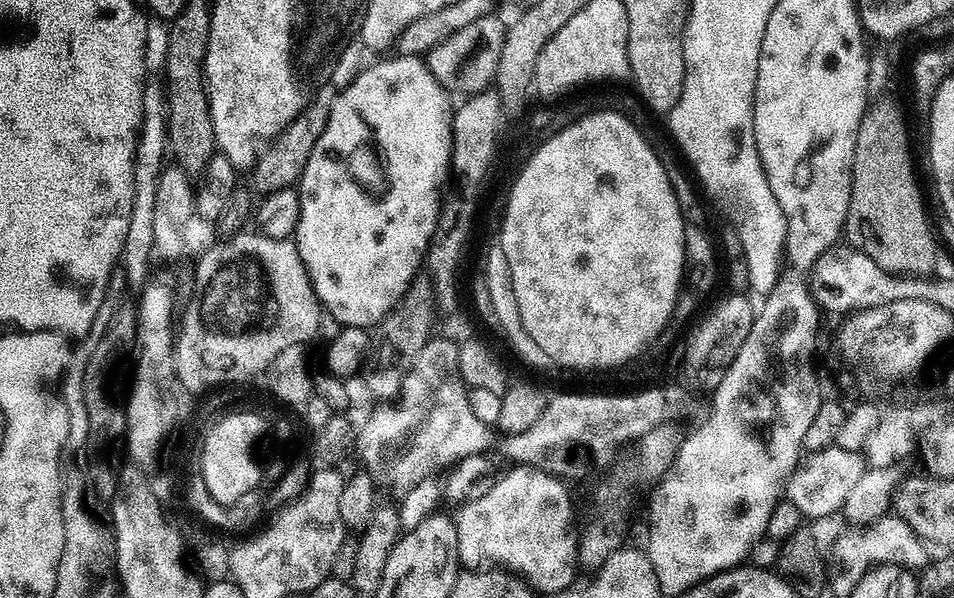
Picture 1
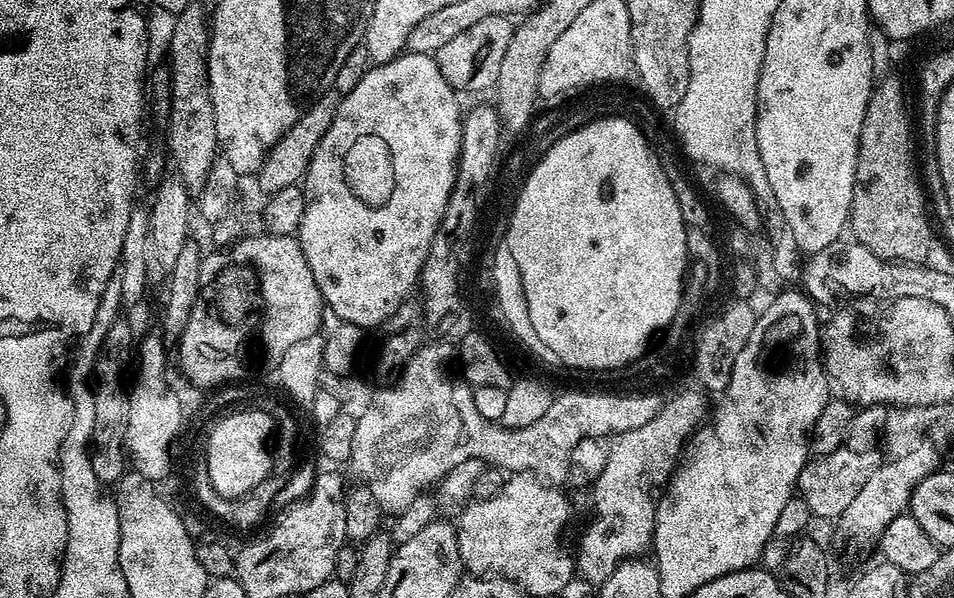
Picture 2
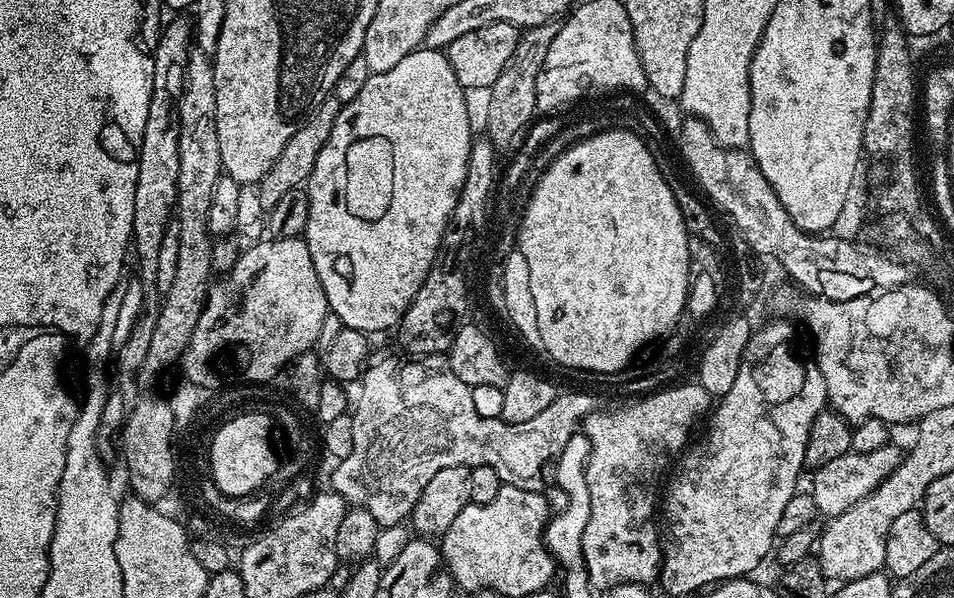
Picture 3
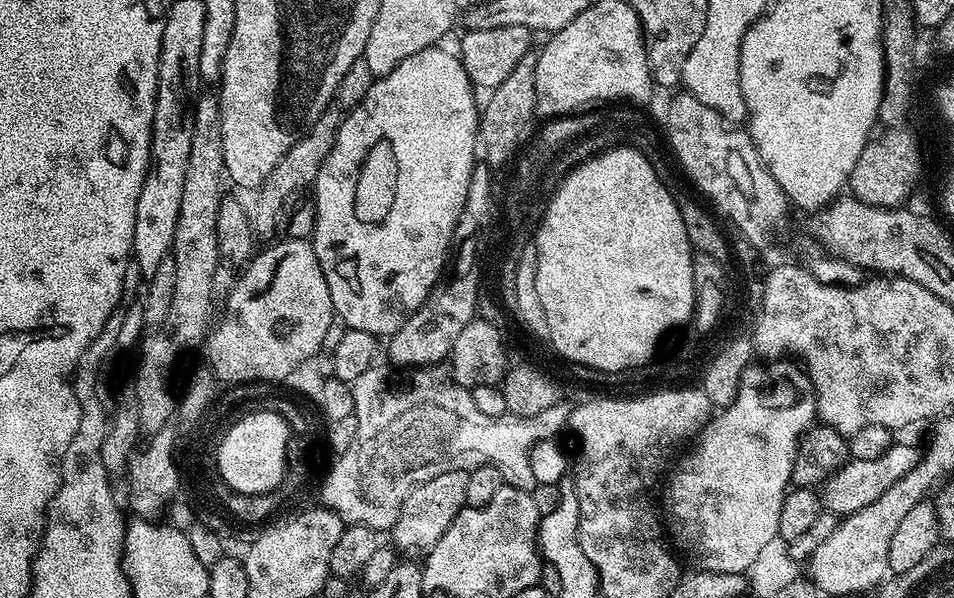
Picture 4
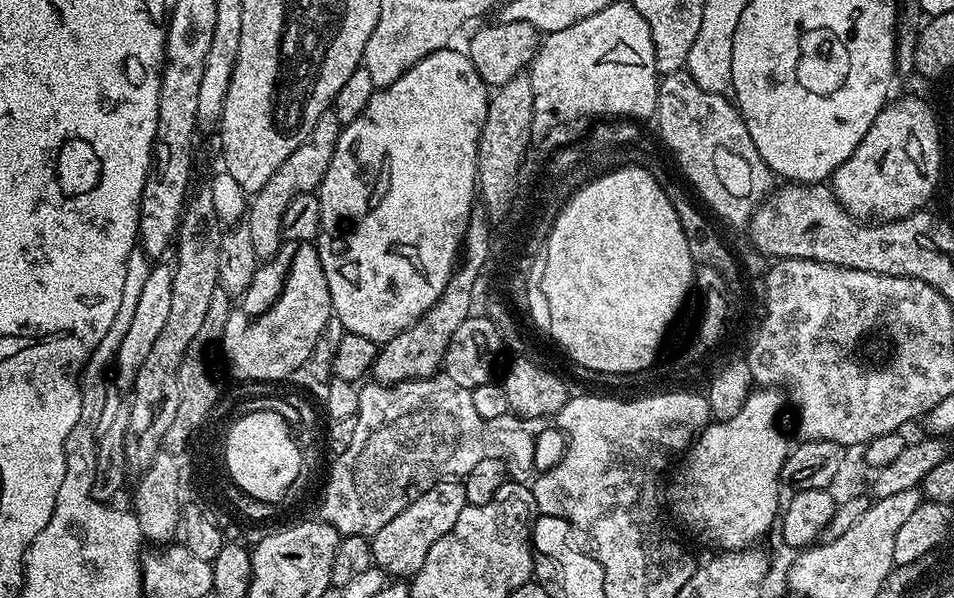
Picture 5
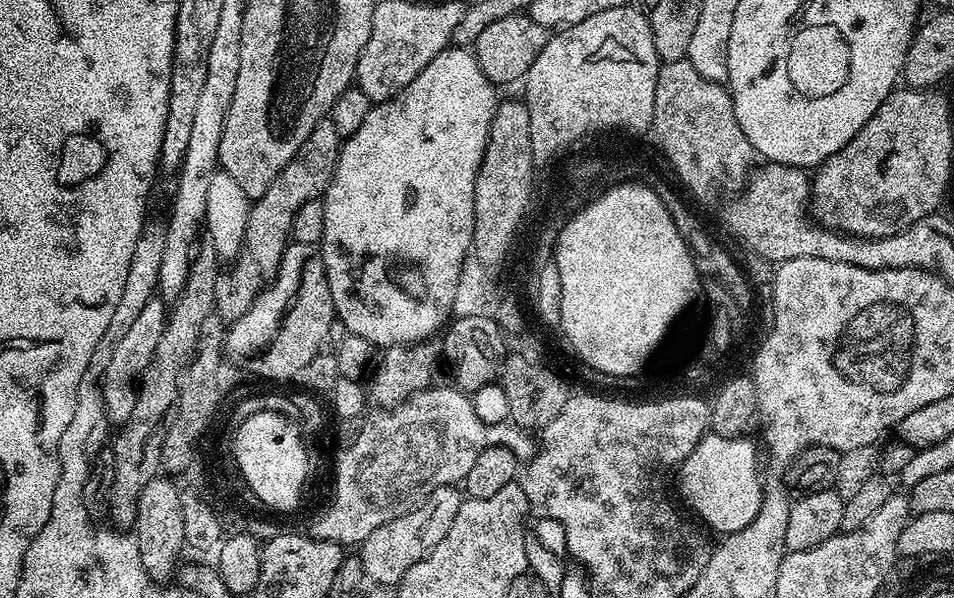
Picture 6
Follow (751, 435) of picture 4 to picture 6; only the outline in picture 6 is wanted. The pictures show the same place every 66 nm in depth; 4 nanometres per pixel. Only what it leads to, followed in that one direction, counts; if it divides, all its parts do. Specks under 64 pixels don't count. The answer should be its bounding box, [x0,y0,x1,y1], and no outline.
[678,434,764,534]

